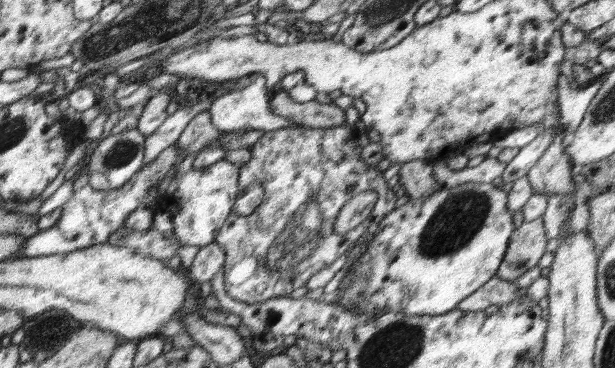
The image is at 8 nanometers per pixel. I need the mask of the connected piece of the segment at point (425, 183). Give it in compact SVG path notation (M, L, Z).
M415 159L404 162L399 170L400 183L409 199L430 196L439 184L433 175L434 161Z

